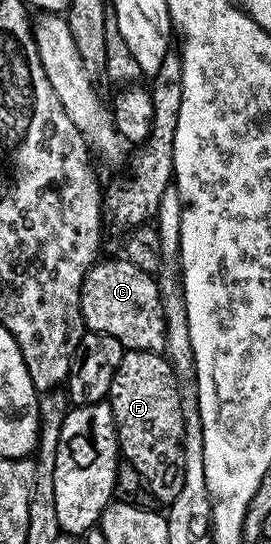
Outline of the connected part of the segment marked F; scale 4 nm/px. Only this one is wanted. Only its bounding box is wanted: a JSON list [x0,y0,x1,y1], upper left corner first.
[108,350,184,505]

